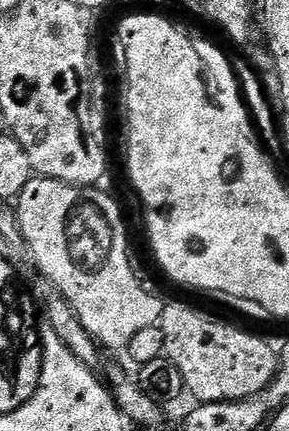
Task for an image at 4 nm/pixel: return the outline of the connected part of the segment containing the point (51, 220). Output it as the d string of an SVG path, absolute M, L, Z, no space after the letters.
M33 176L30 183L26 183L26 187L21 191L16 205L16 217L20 220L20 233L24 236L23 244L26 246L27 252L34 255L34 259L38 263L38 267L46 275L46 279L50 279L50 283L54 283L54 287L58 287L58 291L62 291L62 295L70 303L70 307L74 307L74 311L78 315L78 319L82 319L82 327L86 327L88 334L99 343L105 350L108 349L124 349L139 333L144 333L148 328L155 326L160 320L162 311L165 307L163 300L159 301L146 286L140 282L140 277L136 274L136 269L132 266L132 257L128 254L128 229L124 226L124 213L120 210L120 205L108 193L103 193L103 188L89 187L86 185L71 185L65 181L58 179L50 179L49 177Z

